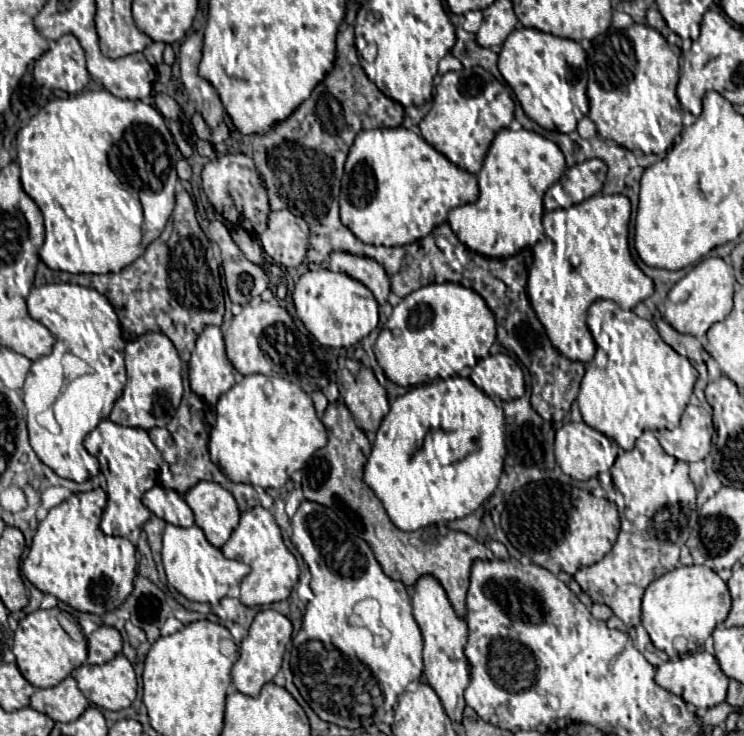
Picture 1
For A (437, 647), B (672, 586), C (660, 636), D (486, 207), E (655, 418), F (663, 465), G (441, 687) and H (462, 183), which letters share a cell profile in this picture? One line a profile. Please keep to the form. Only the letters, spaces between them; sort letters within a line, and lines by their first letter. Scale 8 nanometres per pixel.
A G
B C
D
E
F
H

